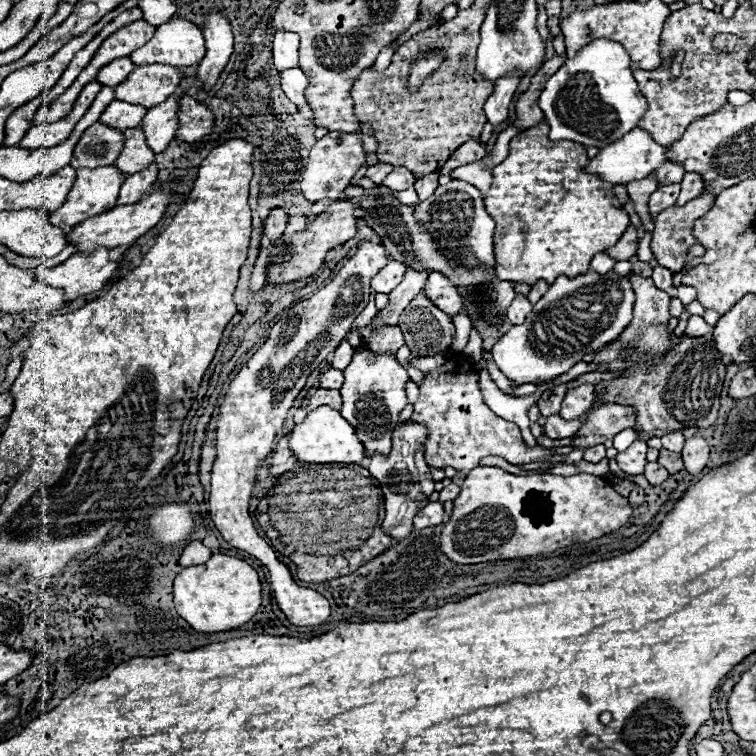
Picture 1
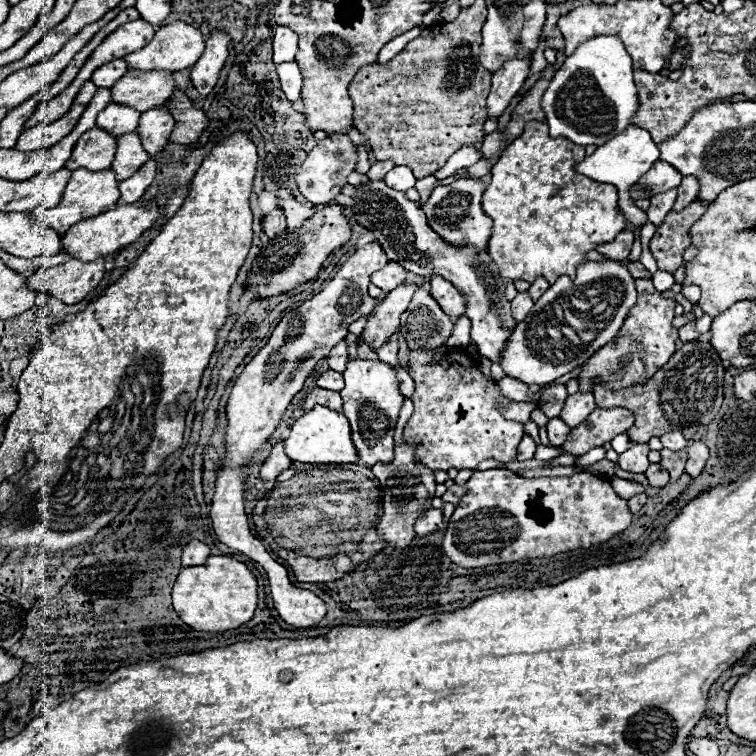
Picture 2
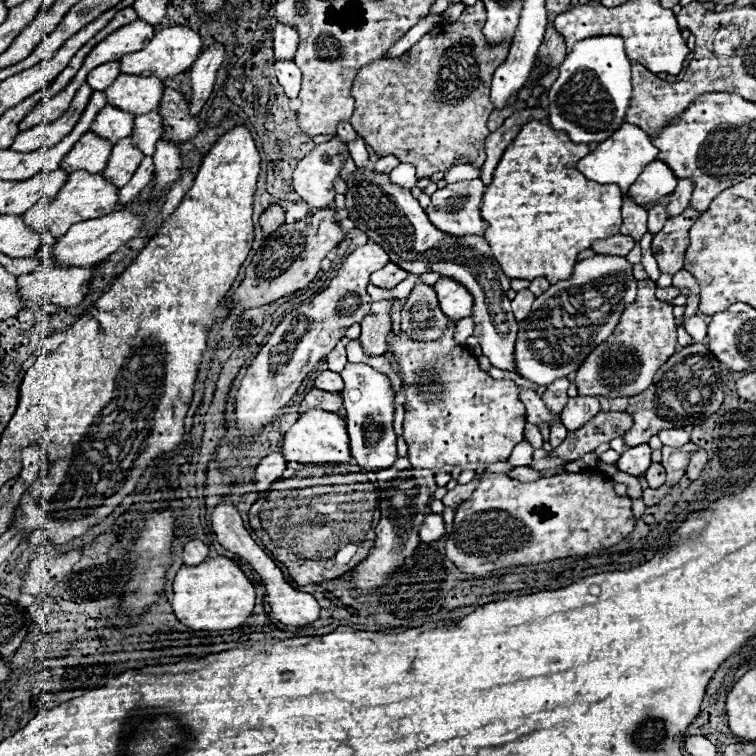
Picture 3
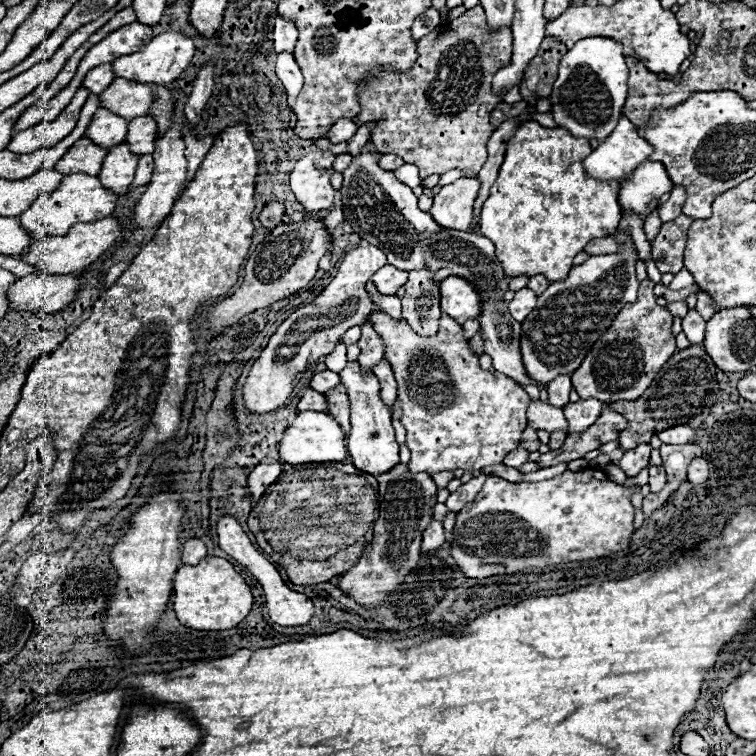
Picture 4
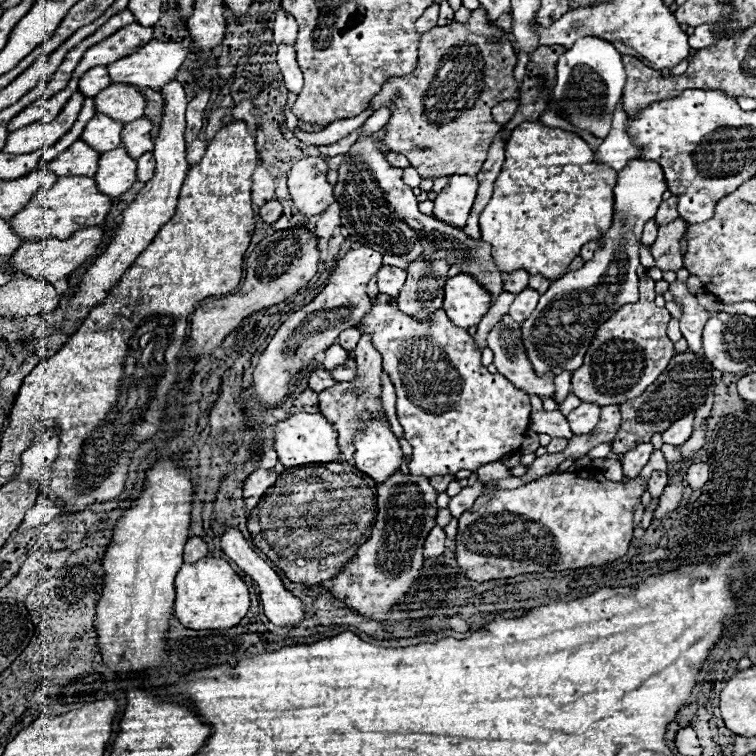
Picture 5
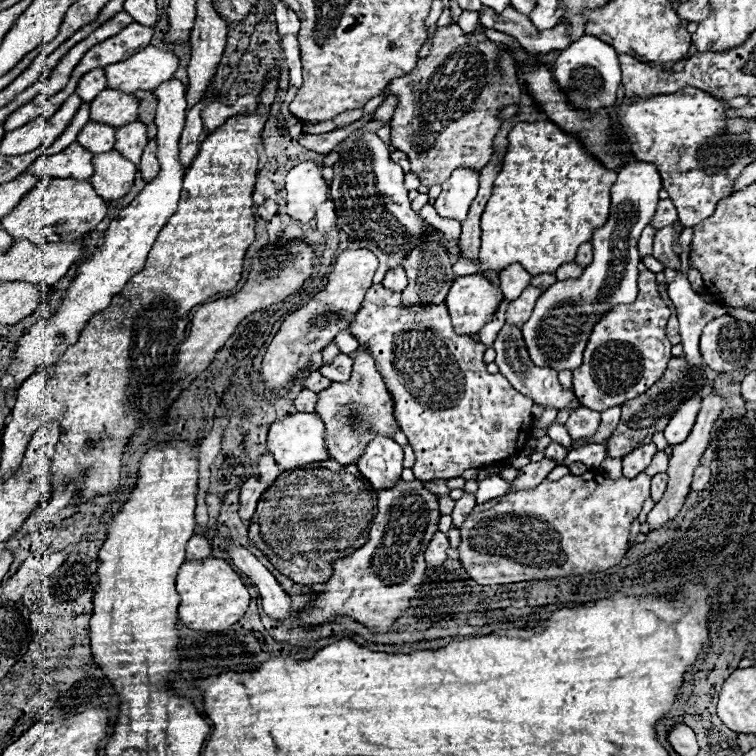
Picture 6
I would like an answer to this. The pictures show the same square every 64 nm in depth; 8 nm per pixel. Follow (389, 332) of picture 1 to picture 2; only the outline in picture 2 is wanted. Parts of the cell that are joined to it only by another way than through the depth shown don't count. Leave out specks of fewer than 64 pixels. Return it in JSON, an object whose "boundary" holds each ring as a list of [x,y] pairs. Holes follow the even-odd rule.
{"boundary":[[[392,334],[392,338],[388,338],[380,348],[376,348],[374,350],[376,354],[378,354],[378,358],[380,360],[384,360],[384,362],[390,362],[390,364],[398,364],[398,334]]]}

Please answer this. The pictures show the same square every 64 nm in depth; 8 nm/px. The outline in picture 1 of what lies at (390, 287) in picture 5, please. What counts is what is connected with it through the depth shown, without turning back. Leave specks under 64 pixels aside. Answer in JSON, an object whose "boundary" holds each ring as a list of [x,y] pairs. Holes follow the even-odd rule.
{"boundary":[[[390,260],[374,278],[372,278],[372,288],[380,294],[388,294],[392,292],[392,288],[396,288],[396,284],[400,284],[402,276],[404,276],[406,266],[398,260]]]}

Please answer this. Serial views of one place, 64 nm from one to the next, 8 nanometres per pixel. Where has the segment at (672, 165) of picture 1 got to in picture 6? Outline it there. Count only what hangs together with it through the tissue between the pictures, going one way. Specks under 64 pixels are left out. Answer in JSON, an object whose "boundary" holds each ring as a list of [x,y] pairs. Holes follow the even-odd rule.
{"boundary":[[[628,162],[620,172],[618,172],[618,180],[612,186],[612,208],[610,208],[610,218],[608,222],[598,228],[592,236],[592,246],[594,246],[594,260],[592,264],[588,264],[588,268],[584,268],[584,272],[580,274],[580,278],[574,280],[562,280],[552,284],[552,288],[548,288],[536,302],[534,312],[530,316],[530,320],[522,326],[522,334],[524,334],[524,342],[526,348],[530,352],[530,358],[536,366],[548,366],[554,368],[556,372],[560,370],[574,370],[582,364],[582,352],[588,344],[588,336],[596,324],[596,320],[600,320],[600,316],[604,316],[604,312],[612,310],[618,304],[632,304],[636,302],[638,296],[638,264],[640,264],[640,254],[638,254],[638,238],[644,230],[646,224],[650,224],[656,206],[658,206],[658,194],[662,190],[662,178],[660,172],[656,172],[656,166],[652,164],[644,164],[644,162]]]}

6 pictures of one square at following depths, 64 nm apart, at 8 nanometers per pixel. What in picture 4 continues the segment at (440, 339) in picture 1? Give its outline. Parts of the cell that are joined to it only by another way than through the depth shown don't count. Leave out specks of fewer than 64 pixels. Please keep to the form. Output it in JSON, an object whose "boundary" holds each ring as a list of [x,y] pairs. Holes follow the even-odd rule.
{"boundary":[[[410,272],[402,298],[402,318],[420,336],[434,336],[440,324],[440,288],[432,282],[434,272]]]}

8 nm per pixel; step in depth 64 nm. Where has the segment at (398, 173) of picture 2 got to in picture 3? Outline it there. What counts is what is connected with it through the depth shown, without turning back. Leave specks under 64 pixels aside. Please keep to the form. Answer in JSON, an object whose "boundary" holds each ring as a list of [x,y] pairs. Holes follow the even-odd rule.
{"boundary":[[[398,164],[390,174],[390,182],[400,188],[412,188],[416,186],[416,168],[410,164]]]}

